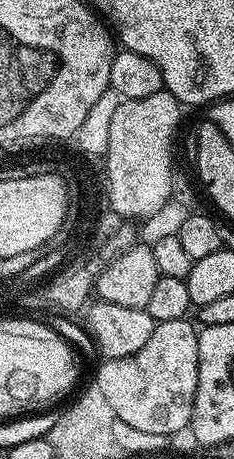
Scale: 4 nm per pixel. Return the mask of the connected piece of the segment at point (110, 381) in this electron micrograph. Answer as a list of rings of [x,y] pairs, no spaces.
[[[188,318],[157,322],[154,332],[150,332],[150,340],[134,356],[121,358],[105,358],[96,370],[94,385],[102,390],[106,401],[113,408],[113,415],[138,428],[141,432],[160,433],[171,436],[178,435],[179,430],[187,431],[192,420],[194,396],[198,388],[198,340],[197,327],[191,326]]]

